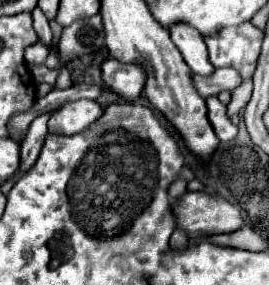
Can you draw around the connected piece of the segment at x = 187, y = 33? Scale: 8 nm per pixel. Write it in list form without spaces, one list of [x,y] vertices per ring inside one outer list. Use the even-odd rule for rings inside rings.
[[[173,23],[173,27],[169,27],[169,33],[171,33],[171,41],[181,51],[191,73],[211,75],[215,71],[213,67],[209,67],[203,35],[195,27],[191,27],[189,23]]]

